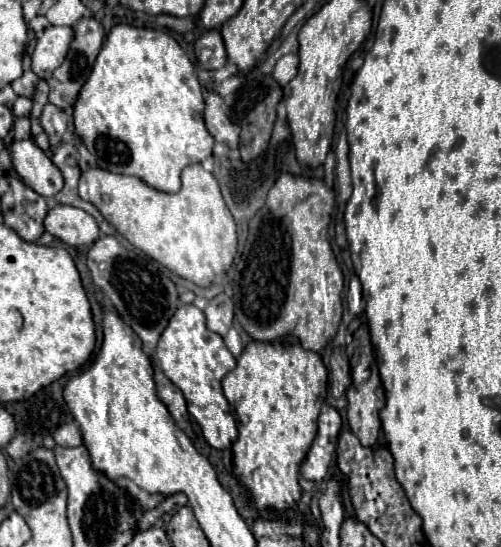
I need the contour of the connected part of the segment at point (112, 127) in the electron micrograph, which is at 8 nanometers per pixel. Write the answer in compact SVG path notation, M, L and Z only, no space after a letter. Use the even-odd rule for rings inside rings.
M115 25L75 101L73 121L101 169L133 175L159 191L177 193L181 171L213 153L215 139L203 123L203 109L195 67L173 37L155 29Z

